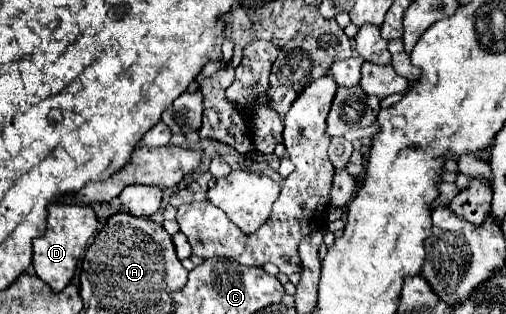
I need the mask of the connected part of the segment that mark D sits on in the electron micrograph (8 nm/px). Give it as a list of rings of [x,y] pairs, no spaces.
[[[49,204],[47,206],[47,230],[33,245],[33,267],[37,276],[47,282],[55,292],[63,290],[73,278],[77,264],[89,246],[89,238],[97,232],[97,214],[91,206],[83,204]]]

